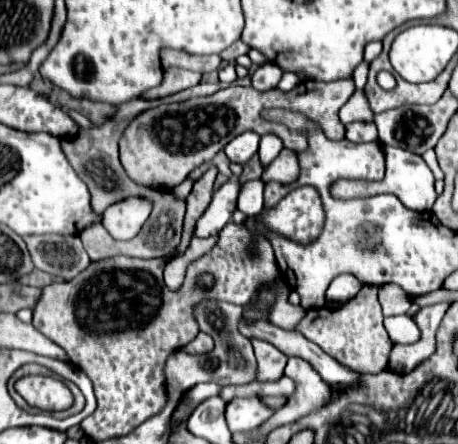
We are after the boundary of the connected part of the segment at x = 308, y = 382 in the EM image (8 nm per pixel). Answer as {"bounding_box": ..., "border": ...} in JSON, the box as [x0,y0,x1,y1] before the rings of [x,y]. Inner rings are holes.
{"bounding_box":[270,357,334,425],"border":[[[290,357],[286,365],[286,375],[296,381],[296,393],[292,399],[276,413],[270,425],[286,425],[294,423],[300,417],[306,417],[326,405],[332,403],[334,391],[330,385],[320,381],[320,377],[310,369],[310,363],[300,357]]]}

